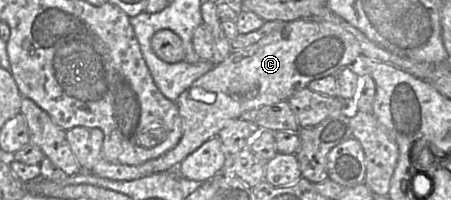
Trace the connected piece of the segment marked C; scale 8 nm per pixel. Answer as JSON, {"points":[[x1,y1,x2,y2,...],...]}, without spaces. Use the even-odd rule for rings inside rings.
{"points":[[300,18,289,21,276,32,262,38,258,42,243,49,232,51,220,64,214,66,206,74,195,80,183,91,176,104,183,121,183,133,178,144,160,157,140,165,124,165,113,160,111,163,101,160,101,148,104,133,98,128,90,129,91,151,94,156,93,175,117,181,131,181,152,174,176,170,178,165,202,144,218,133,232,120,241,118,242,114,263,106,287,101,294,93,307,88,313,81,329,75,336,75,341,69,350,66,360,57,361,50,355,37,341,24,318,19]]}

